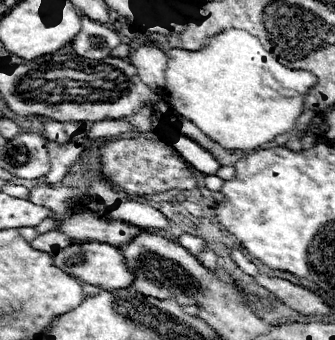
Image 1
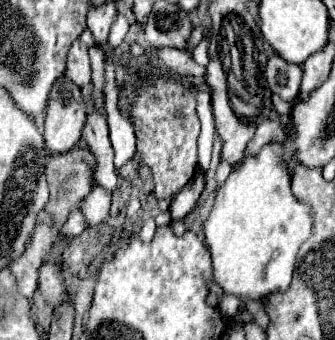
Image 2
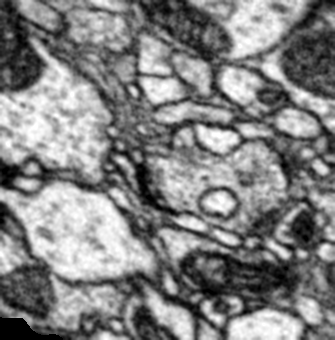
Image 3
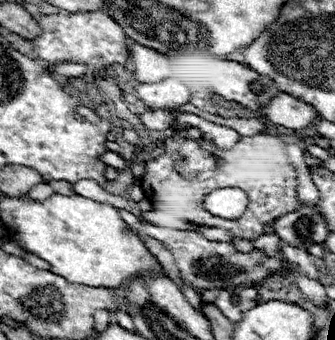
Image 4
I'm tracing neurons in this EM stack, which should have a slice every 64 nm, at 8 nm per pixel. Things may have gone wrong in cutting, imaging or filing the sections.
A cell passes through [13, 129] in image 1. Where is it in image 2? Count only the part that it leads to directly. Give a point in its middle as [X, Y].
[189, 1]

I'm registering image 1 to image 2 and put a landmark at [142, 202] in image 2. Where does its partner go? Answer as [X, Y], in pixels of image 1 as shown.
[195, 200]

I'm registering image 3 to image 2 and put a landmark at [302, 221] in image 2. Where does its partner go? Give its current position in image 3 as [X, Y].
[76, 281]

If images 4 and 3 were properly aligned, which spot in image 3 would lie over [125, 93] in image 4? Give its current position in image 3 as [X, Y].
[132, 89]

